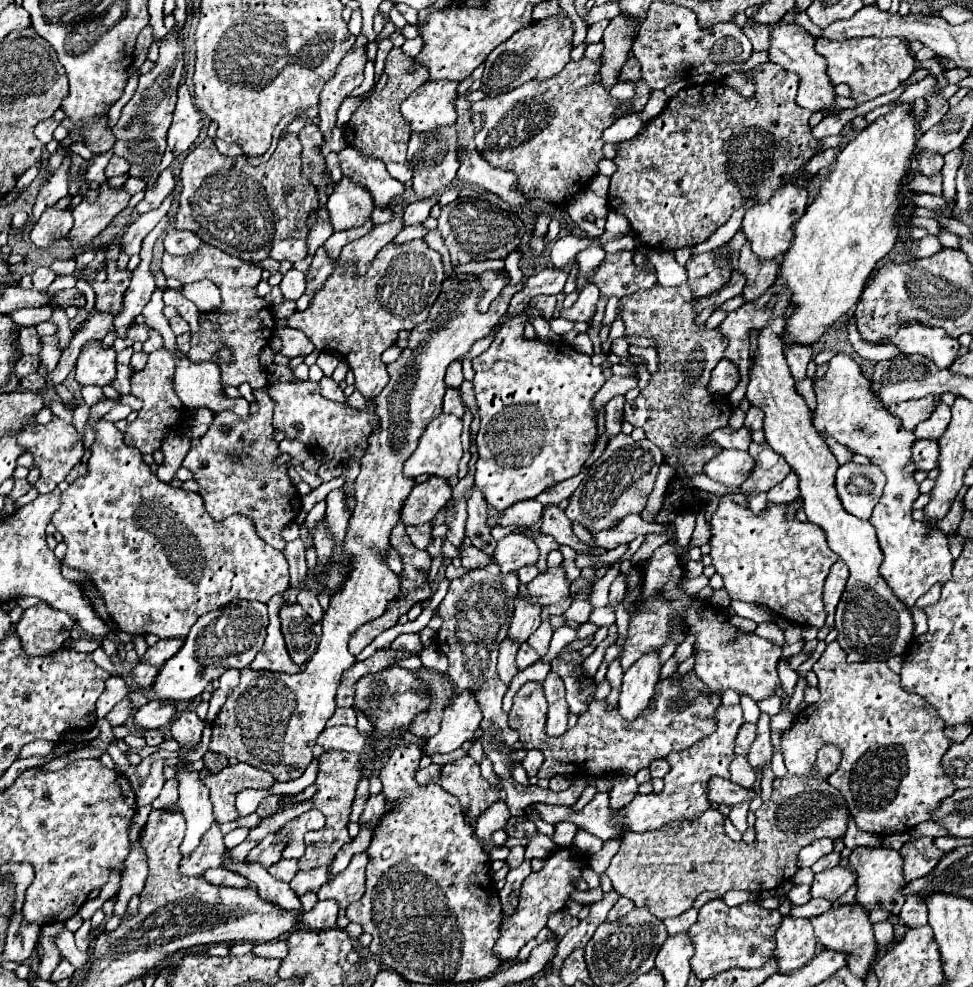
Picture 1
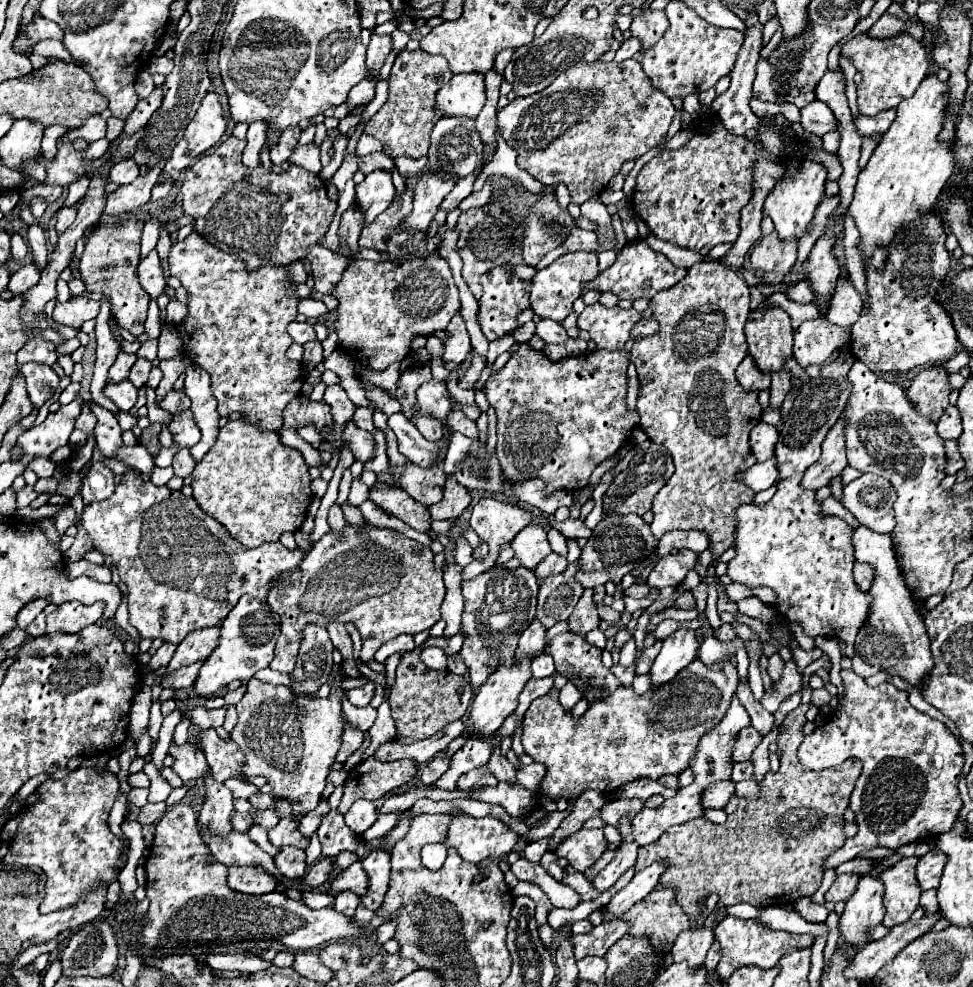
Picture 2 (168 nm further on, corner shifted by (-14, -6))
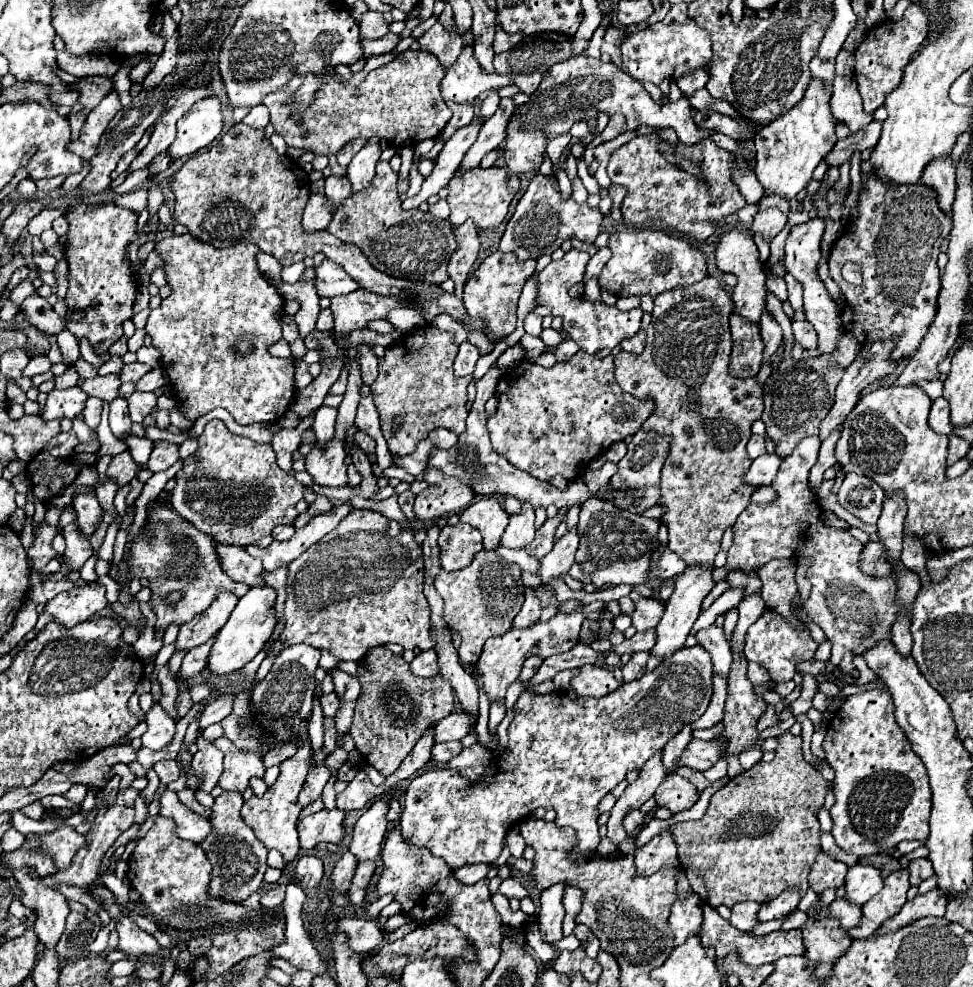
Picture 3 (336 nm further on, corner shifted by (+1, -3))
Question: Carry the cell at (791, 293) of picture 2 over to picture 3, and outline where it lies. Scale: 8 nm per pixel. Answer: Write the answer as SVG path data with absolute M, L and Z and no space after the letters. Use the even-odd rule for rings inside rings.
M785 275L783 279L787 283L791 307L793 309L801 309L803 307L803 287L801 287L801 283L797 283L797 279L793 279L793 275Z

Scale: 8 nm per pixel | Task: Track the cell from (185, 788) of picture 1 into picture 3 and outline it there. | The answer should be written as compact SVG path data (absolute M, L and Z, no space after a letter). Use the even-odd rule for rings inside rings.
M155 703L145 713L145 723L147 723L147 731L143 735L143 747L159 751L165 745L169 745L169 741L175 735L175 719L169 717L159 703Z

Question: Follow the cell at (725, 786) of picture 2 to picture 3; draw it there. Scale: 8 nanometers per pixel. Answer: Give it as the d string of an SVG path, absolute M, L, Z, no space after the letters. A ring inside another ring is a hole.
M673 773L673 775L667 775L665 781L657 787L655 801L659 807L665 807L671 813L677 813L677 811L683 811L683 809L689 809L695 805L697 789L693 783L689 783L681 775Z

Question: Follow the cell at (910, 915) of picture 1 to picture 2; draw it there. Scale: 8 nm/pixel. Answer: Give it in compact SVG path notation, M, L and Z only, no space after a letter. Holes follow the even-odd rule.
M931 889L923 891L920 906L924 908L926 914L936 914L936 910L938 910L937 890ZM926 896L928 896L928 898L926 898Z

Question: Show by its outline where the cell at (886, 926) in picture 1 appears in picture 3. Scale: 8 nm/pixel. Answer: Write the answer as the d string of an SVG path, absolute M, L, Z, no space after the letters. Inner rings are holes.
M841 897L831 903L831 915L835 915L835 919L841 921L841 927L845 931L849 931L861 919L861 907L855 903L849 903L847 899Z

